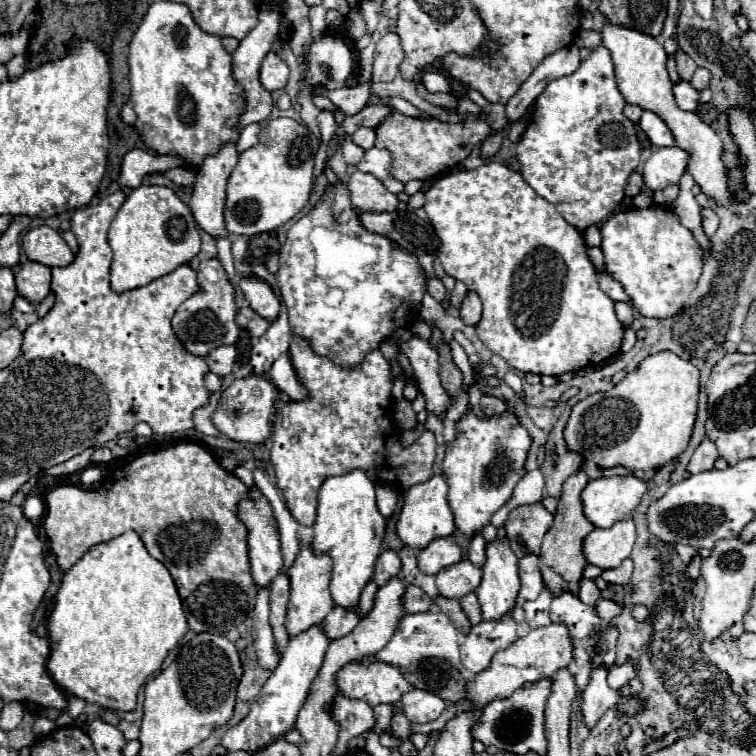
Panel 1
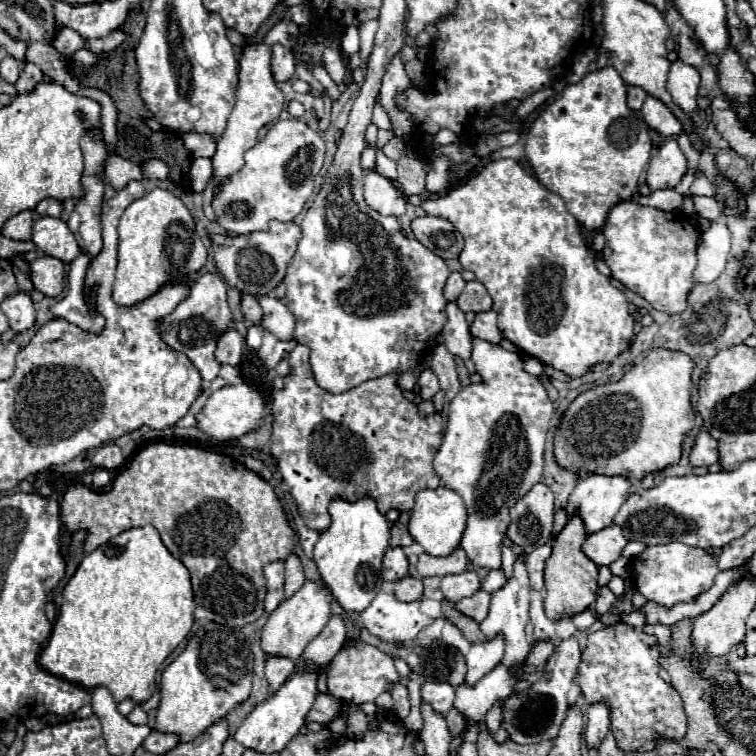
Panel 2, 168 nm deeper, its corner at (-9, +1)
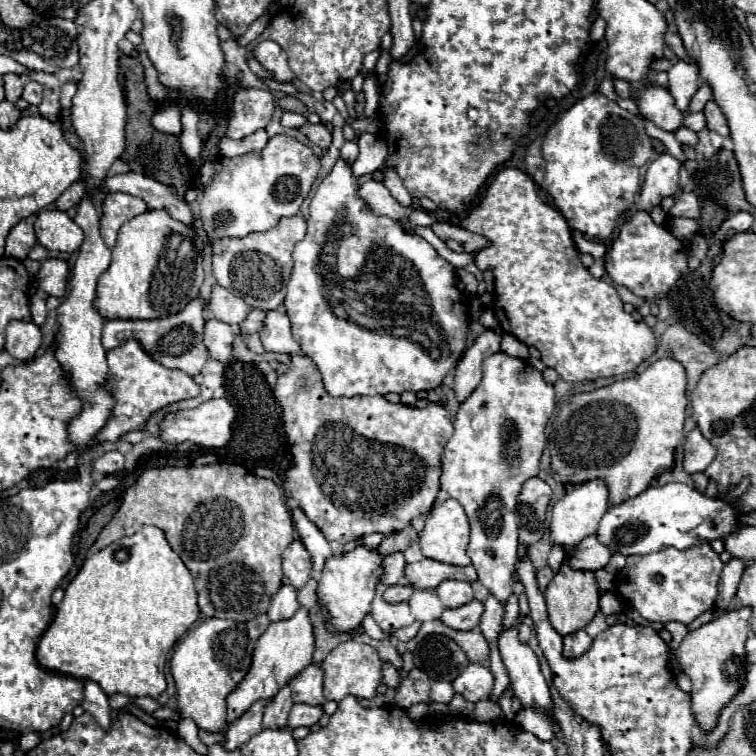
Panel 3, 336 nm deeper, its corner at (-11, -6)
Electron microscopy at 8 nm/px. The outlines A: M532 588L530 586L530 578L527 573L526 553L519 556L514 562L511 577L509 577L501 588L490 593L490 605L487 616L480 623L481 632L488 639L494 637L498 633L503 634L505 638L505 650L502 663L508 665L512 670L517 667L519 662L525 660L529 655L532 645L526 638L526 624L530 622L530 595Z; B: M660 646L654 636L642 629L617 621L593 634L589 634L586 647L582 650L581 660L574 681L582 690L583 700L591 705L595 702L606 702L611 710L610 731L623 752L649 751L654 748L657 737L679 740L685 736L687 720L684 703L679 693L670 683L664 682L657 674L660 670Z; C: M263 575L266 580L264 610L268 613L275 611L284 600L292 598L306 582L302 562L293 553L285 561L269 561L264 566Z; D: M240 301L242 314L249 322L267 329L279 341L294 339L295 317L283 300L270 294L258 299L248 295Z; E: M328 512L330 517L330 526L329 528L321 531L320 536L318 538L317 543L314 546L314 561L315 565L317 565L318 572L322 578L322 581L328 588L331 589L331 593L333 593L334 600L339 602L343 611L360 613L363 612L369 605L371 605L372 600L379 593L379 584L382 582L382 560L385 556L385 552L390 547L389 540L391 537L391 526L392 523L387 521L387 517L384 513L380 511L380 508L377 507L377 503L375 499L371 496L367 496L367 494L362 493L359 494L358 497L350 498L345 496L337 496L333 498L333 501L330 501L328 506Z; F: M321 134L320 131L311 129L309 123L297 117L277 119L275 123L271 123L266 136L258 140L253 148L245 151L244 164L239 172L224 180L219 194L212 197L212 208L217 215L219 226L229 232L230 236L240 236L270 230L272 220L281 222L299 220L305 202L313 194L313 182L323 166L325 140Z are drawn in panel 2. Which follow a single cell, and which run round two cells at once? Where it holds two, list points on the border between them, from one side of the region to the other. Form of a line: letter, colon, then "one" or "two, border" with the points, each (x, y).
A: one
B: one
C: two, border (284, 561), (283, 580), (284, 599)
D: two, border (258, 299), (258, 304), (263, 313), (261, 325)
E: one
F: one

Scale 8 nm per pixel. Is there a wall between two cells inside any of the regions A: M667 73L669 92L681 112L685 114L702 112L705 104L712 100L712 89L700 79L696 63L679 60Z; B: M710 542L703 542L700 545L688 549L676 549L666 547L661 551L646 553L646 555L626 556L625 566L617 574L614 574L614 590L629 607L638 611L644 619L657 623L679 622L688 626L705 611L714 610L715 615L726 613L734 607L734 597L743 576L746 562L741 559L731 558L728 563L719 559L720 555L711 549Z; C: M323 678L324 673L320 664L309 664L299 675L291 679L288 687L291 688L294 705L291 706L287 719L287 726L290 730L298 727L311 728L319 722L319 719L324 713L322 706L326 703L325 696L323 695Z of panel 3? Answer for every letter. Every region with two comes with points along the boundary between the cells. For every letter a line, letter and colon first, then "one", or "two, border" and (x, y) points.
A: two, border (702, 82), (688, 102), (685, 112)
B: two, border (724, 563), (718, 578), (712, 609)
C: two, border (294, 704), (296, 702), (305, 702), (321, 706)

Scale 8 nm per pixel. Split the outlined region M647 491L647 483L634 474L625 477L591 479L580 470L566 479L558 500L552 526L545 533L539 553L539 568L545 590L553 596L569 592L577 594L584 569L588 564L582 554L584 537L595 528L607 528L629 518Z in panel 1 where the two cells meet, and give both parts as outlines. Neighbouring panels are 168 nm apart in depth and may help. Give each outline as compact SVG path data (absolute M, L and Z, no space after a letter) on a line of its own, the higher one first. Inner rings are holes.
M583 470L577 471L566 479L555 514L553 514L552 526L545 533L541 544L538 555L539 568L545 590L548 590L553 596L558 596L564 592L577 594L580 580L583 579L584 569L589 565L582 554L582 545L584 537L595 528L584 515L581 499L581 493L588 481L589 478Z
M634 474L625 477L598 477L591 479L581 493L583 512L594 528L607 528L629 518L647 491L647 483Z

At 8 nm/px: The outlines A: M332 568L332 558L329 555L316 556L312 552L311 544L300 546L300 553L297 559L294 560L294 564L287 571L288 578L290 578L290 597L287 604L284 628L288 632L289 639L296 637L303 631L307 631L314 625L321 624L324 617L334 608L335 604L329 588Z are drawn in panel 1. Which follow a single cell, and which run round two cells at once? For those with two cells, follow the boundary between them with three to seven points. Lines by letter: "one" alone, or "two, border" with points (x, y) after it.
A: one

